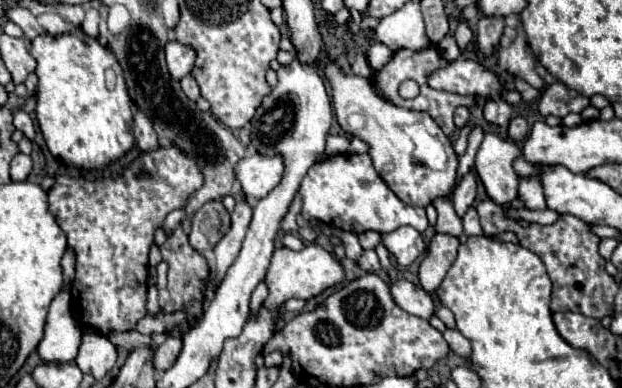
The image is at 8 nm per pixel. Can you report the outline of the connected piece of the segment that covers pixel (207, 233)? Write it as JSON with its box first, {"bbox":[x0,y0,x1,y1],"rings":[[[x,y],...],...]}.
{"bbox":[189,201,229,253],"rings":[[[211,201],[205,203],[203,209],[199,209],[193,219],[191,219],[193,227],[189,233],[189,245],[203,253],[209,251],[217,245],[219,237],[223,237],[223,233],[227,233],[229,229],[229,213],[225,211],[221,201]]]}

